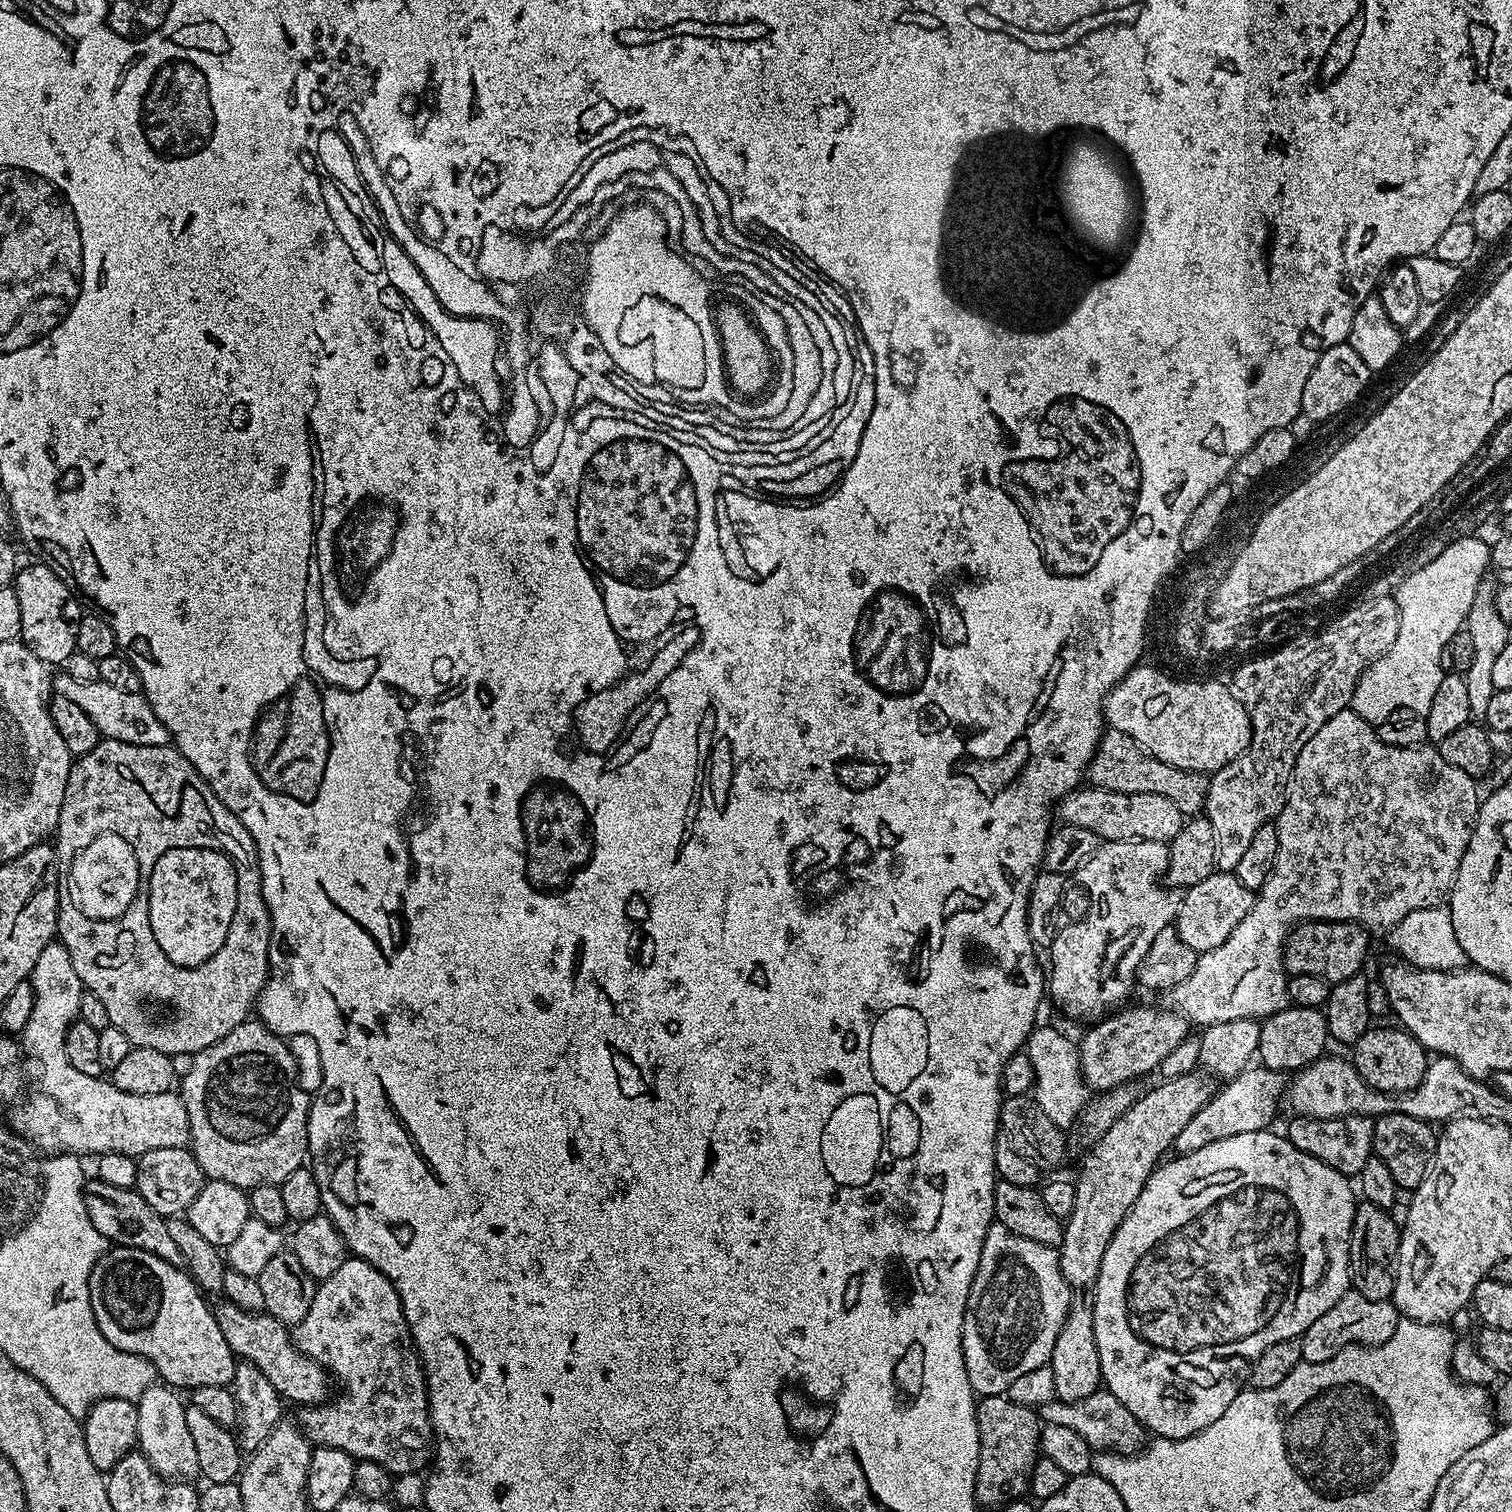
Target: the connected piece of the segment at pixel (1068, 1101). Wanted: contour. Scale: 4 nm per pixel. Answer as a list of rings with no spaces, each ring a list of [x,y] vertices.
[[[1037,1026],[1028,1036],[1026,1051],[1034,1068],[1034,1099],[1036,1104],[1060,1128],[1071,1129],[1080,1119],[1080,1113],[1090,1103],[1090,1089],[1080,1073],[1080,1053],[1075,1039],[1063,1036],[1056,1028]]]

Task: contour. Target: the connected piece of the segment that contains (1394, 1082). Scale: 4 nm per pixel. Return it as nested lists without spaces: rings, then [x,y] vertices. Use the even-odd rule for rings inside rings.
[[[1399,1026],[1393,1028],[1369,1027],[1356,1044],[1351,1045],[1351,1063],[1355,1064],[1358,1074],[1365,1083],[1378,1092],[1405,1094],[1414,1091],[1422,1082],[1430,1061],[1429,1053],[1409,1032]]]

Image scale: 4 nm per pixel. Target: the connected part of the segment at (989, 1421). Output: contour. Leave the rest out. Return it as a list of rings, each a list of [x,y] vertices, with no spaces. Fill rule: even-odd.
[[[1008,1395],[981,1396],[976,1401],[978,1422],[978,1470],[976,1471],[976,1502],[981,1509],[999,1510],[1011,1500],[1021,1499],[1028,1492],[1030,1474],[1040,1459],[1042,1421],[1037,1409],[1014,1402]]]

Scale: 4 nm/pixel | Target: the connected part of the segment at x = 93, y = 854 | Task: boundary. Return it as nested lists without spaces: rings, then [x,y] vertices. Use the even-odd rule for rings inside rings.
[[[113,832],[99,835],[98,838],[90,842],[89,846],[84,847],[72,860],[68,866],[70,871],[70,891],[73,897],[73,904],[77,910],[86,914],[91,920],[116,920],[137,901],[138,888],[142,886],[142,869],[137,862],[137,856],[133,848],[124,838],[119,838]]]

